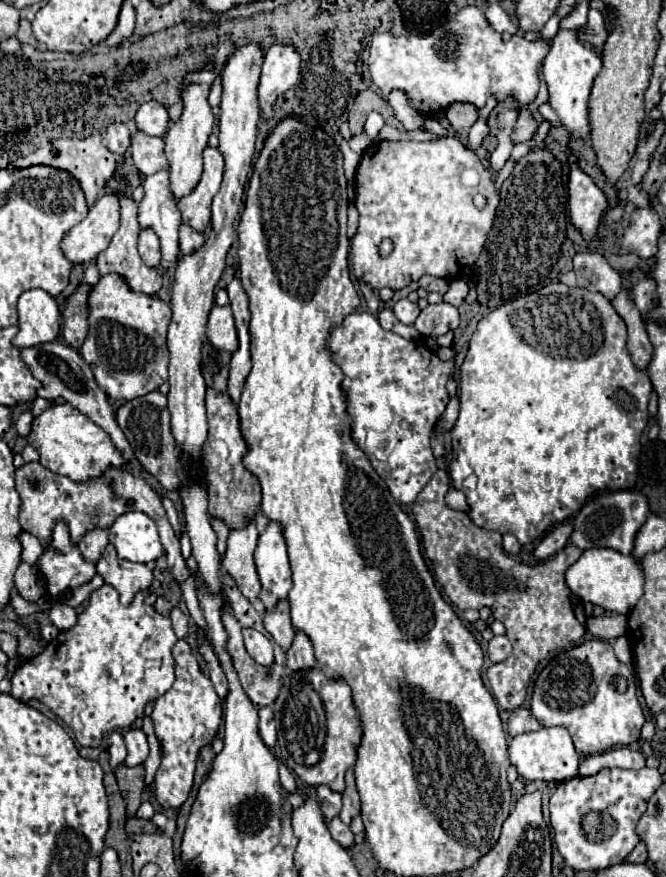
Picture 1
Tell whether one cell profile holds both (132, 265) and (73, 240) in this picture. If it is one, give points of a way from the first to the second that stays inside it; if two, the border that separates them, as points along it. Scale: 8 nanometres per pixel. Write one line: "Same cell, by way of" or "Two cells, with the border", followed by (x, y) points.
Two cells, with the border (94, 261), (101, 252), (104, 252), (109, 247), (115, 232), (118, 230), (120, 206), (117, 193)

